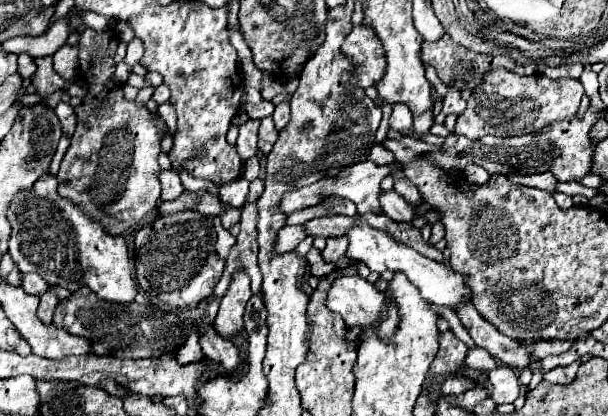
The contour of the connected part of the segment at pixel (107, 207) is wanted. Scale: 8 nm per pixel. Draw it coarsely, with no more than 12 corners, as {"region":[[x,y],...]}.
{"region":[[81,37],[89,93],[57,173],[109,235],[161,195],[163,127],[111,81],[119,39]]}

